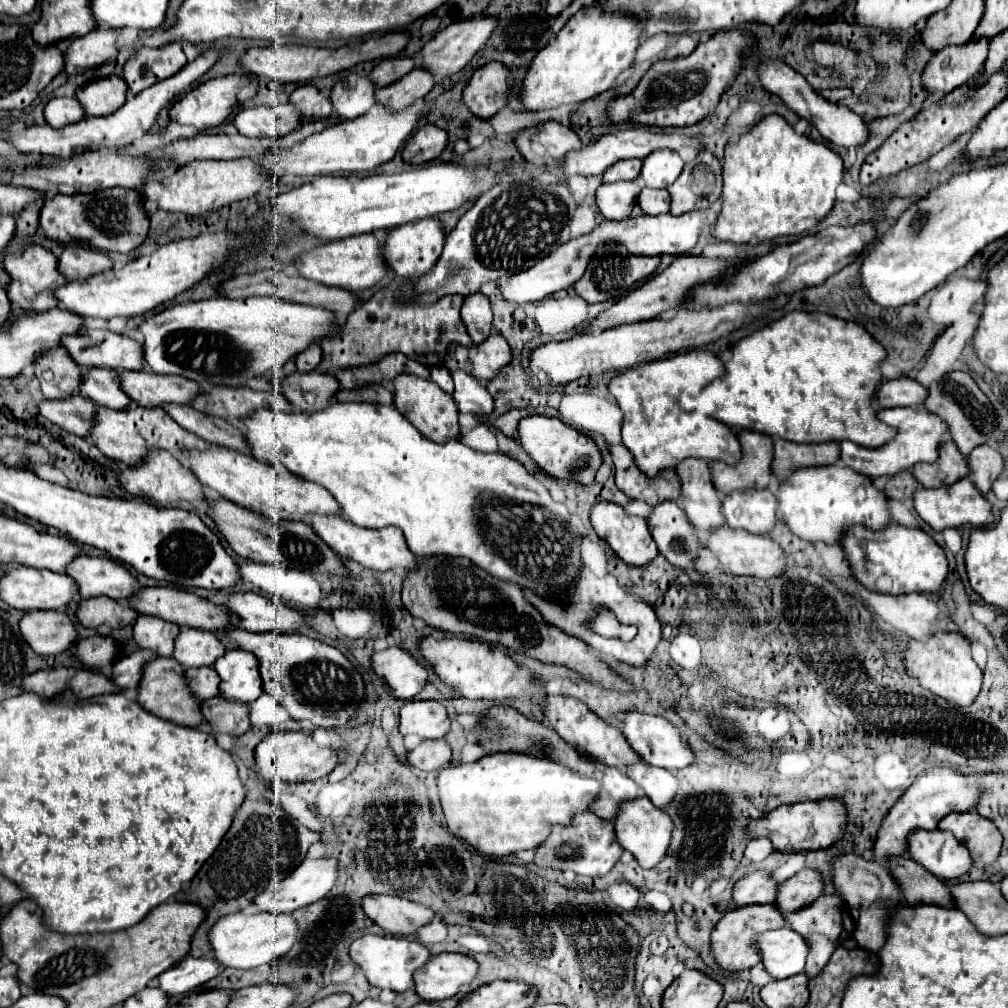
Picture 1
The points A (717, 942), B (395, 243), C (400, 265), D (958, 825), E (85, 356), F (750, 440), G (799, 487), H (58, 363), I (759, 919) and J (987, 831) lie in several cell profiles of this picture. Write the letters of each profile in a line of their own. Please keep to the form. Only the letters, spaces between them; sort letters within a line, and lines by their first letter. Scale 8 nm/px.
A I
B C
D J
E
F
G
H

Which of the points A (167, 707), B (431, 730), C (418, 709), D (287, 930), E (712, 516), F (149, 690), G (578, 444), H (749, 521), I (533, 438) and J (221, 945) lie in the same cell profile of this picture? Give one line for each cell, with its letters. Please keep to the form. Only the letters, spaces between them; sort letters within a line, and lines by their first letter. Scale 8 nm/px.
A F
B C
D J
E
G I
H

